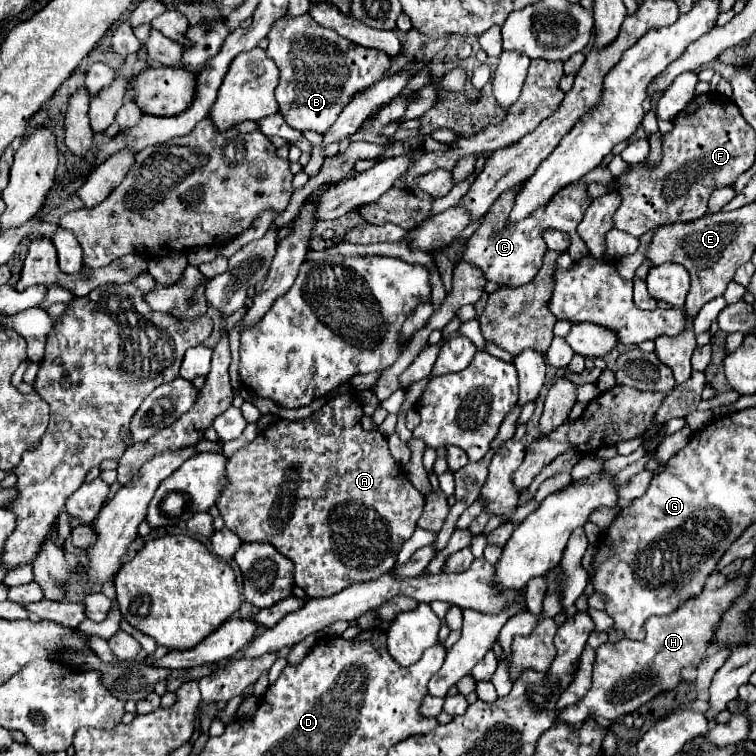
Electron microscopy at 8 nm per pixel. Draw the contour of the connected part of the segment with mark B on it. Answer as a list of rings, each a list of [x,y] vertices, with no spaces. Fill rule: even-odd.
[[[309,14],[279,18],[267,34],[267,40],[267,56],[279,68],[279,86],[275,90],[279,114],[289,126],[301,132],[313,130],[323,134],[351,98],[381,80],[391,66],[391,58],[385,52],[357,46],[337,32],[321,28]]]

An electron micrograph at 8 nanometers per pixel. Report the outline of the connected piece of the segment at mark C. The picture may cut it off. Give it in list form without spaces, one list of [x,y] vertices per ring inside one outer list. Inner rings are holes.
[[[581,180],[581,182],[573,182],[565,188],[561,188],[559,194],[555,194],[543,208],[537,208],[533,214],[529,214],[527,218],[523,218],[519,222],[509,222],[509,212],[513,208],[513,200],[521,186],[523,186],[523,182],[511,190],[505,190],[495,200],[495,204],[483,216],[481,226],[467,240],[467,246],[463,252],[463,262],[477,266],[489,282],[495,282],[501,286],[521,286],[521,284],[529,284],[535,278],[535,274],[539,272],[539,268],[543,264],[543,254],[547,252],[547,246],[543,242],[543,232],[549,228],[563,230],[569,234],[571,244],[568,254],[574,261],[588,256],[589,253],[586,244],[575,232],[577,224],[583,220],[583,214],[591,204],[591,198],[587,194],[587,182]]]

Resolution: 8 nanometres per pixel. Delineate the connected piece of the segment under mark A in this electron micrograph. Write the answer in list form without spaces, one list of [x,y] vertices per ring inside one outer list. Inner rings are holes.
[[[335,390],[329,394],[333,398],[329,402],[325,402],[311,416],[307,416],[303,420],[277,420],[267,430],[261,430],[251,444],[237,450],[227,460],[227,468],[225,468],[227,484],[225,484],[225,490],[221,492],[221,496],[217,498],[217,508],[225,520],[225,526],[229,530],[233,530],[243,542],[271,542],[281,554],[285,554],[293,562],[293,580],[299,588],[305,590],[305,594],[309,598],[333,596],[355,582],[369,582],[373,578],[379,578],[381,574],[391,572],[391,568],[397,562],[397,552],[399,552],[401,544],[415,532],[417,520],[419,520],[419,516],[423,512],[423,504],[425,504],[425,496],[413,488],[413,484],[407,480],[403,468],[393,460],[389,446],[387,446],[387,436],[383,436],[377,430],[375,432],[363,430],[363,426],[361,426],[363,406],[357,402],[357,394],[355,392],[337,394]]]

